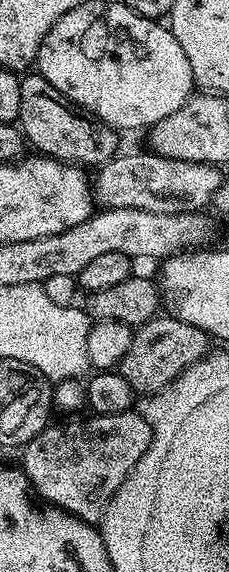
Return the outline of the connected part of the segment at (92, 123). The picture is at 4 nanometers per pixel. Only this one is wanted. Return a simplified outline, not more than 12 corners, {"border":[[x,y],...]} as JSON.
{"border":[[20,77],[24,139],[84,168],[120,153],[120,131],[57,92]]}

